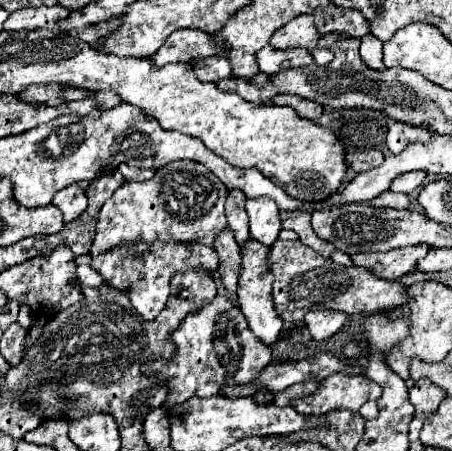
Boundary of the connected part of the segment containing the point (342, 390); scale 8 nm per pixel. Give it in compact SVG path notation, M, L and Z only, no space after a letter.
M330 374L318 384L318 390L300 398L294 398L290 406L306 416L322 416L330 410L358 412L368 400L378 400L382 394L376 382L370 382L364 374L348 378L346 374Z

